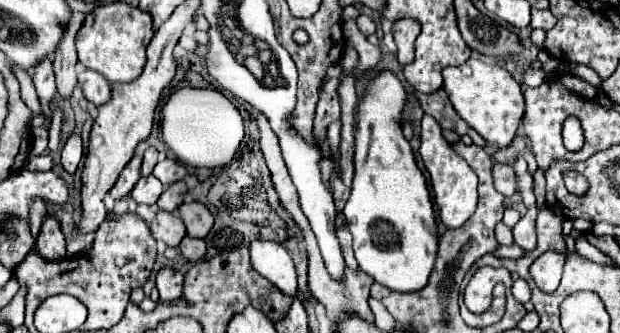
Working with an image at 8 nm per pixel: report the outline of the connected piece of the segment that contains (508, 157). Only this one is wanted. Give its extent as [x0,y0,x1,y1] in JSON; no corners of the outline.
[492,133,526,165]

